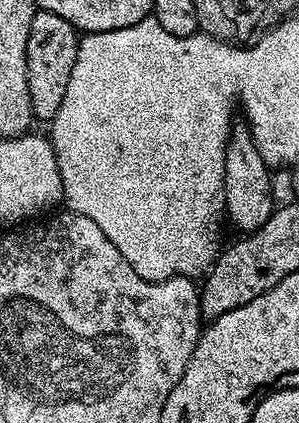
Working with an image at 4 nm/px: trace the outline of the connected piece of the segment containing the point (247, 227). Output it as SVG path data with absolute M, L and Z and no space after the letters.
M231 131L226 142L226 161L224 162L224 182L222 183L222 199L224 201L224 216L239 228L239 233L255 232L276 211L274 204L274 188L270 185L271 165L264 162L258 152L249 131Z

